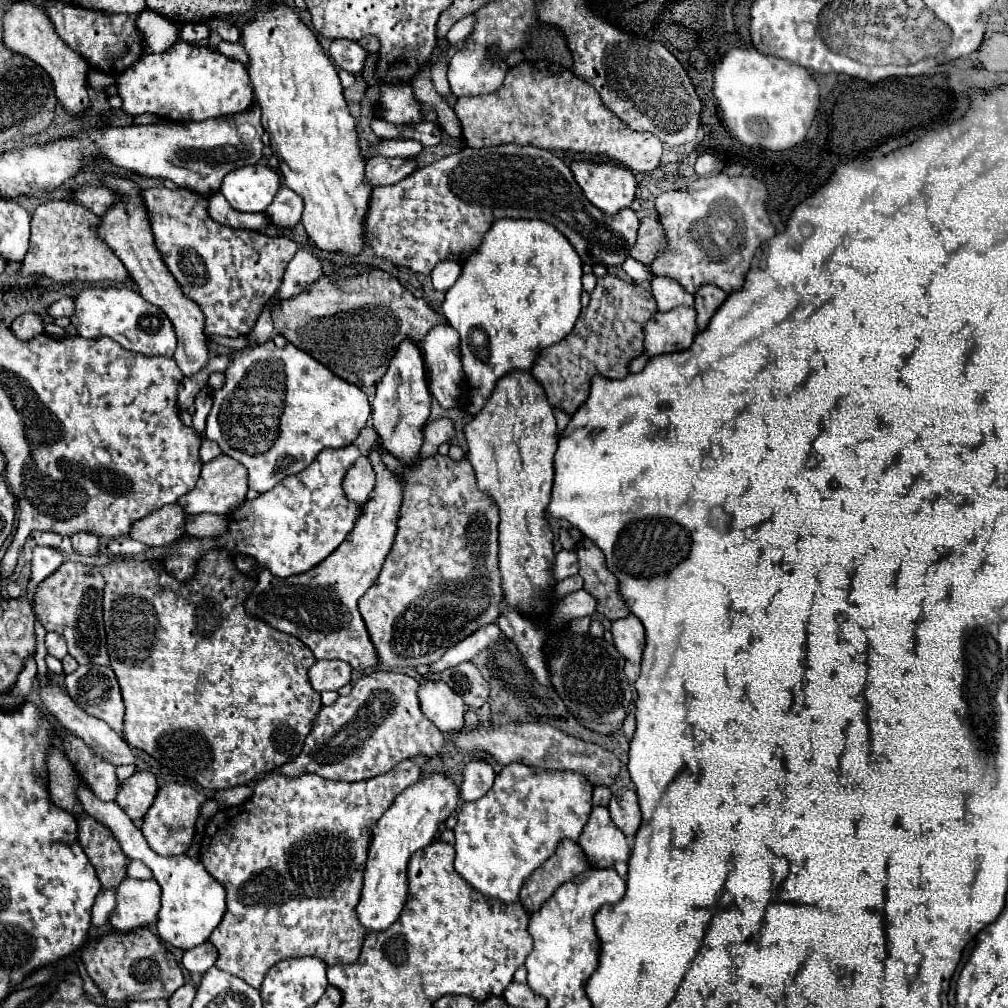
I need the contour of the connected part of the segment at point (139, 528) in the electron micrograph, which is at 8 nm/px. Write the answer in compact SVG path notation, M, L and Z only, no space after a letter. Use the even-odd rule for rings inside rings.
M179 503L165 505L163 509L139 519L131 529L131 537L145 545L167 547L185 535L185 517L187 513L181 511Z

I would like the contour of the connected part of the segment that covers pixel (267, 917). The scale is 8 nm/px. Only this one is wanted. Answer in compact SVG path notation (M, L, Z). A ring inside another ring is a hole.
M411 759L385 775L357 783L329 781L319 775L289 777L273 773L253 785L253 795L243 805L217 811L205 827L199 849L203 867L227 889L227 913L209 937L219 951L215 967L259 989L265 973L283 959L315 957L327 967L355 963L365 939L365 929L357 921L355 905L361 895L373 827L393 805L393 799L419 779L421 769Z

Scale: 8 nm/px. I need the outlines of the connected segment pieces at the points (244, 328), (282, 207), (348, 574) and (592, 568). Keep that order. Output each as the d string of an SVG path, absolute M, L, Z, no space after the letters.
M145 189L143 201L149 209L155 245L165 265L205 313L205 333L225 337L247 335L267 299L277 293L297 243L287 237L269 237L259 231L221 225L207 213L207 199L187 189Z
M281 187L277 197L269 205L269 209L265 211L265 215L273 221L275 227L297 225L301 221L301 213L303 213L301 197L295 191L291 191L289 187Z
M381 443L369 449L367 457L371 459L373 471L377 475L375 489L361 509L361 515L347 539L337 547L337 551L333 551L333 555L313 567L313 571L281 579L275 577L269 569L259 567L259 563L249 555L235 557L239 571L251 573L257 569L257 587L245 601L249 615L267 621L271 627L283 633L299 637L313 651L315 659L343 659L353 669L377 665L377 655L369 641L365 623L357 611L357 601L377 581L377 575L397 535L397 519L401 511L401 473L389 469L383 463L383 453L387 451Z
M583 537L577 545L579 559L579 575L585 579L585 591L595 597L597 611L605 615L609 621L617 621L627 617L631 611L617 593L617 577L605 565L605 555Z

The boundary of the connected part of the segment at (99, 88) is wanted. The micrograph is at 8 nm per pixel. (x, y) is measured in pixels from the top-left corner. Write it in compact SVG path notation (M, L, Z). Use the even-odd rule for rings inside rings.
M89 71L89 85L97 91L97 93L105 93L105 89L109 85L115 83L115 77L113 75L107 75L107 73L101 73L101 71Z

